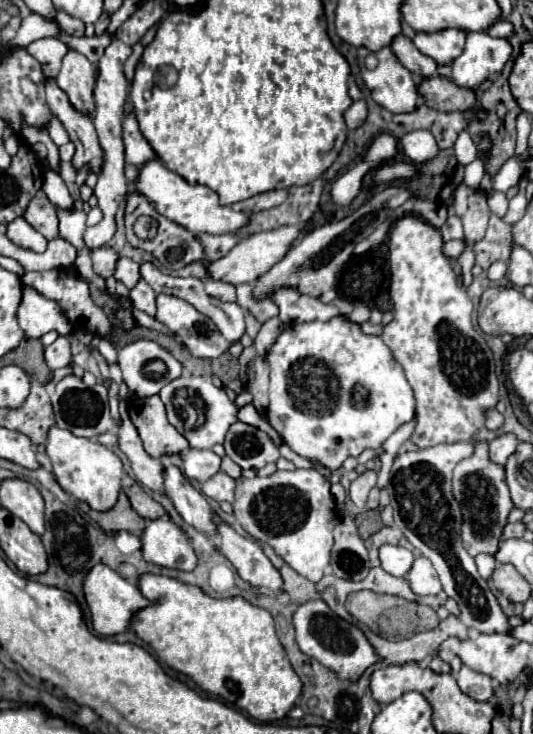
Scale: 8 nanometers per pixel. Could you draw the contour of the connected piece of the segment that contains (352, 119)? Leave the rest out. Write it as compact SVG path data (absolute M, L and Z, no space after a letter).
M360 99L360 101L354 101L346 113L344 113L344 119L346 119L346 125L348 129L354 129L356 125L360 125L360 121L364 121L366 117L366 101Z

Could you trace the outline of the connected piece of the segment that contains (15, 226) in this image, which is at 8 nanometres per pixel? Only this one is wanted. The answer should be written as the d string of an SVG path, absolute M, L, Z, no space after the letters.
M18 217L12 223L8 223L6 237L14 245L24 247L24 249L30 249L30 251L36 251L36 253L42 253L46 249L46 245L48 245L48 241L38 231L34 231L22 217Z

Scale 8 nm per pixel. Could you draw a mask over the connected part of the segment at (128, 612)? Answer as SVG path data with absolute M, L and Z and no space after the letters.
M94 565L90 573L84 579L84 597L92 615L92 627L98 635L116 635L128 629L128 623L132 615L148 605L148 601L142 597L136 585L124 581L116 571L112 571L106 565Z

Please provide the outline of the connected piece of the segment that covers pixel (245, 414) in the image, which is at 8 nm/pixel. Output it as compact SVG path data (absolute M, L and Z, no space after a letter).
M244 405L244 407L240 407L238 409L238 421L242 421L242 423L248 423L248 425L252 425L252 427L258 427L258 429L262 429L264 433L268 433L272 439L274 439L274 443L282 443L282 437L268 425L268 421L264 421L262 419L262 415L258 413L258 409L254 407L254 405Z

